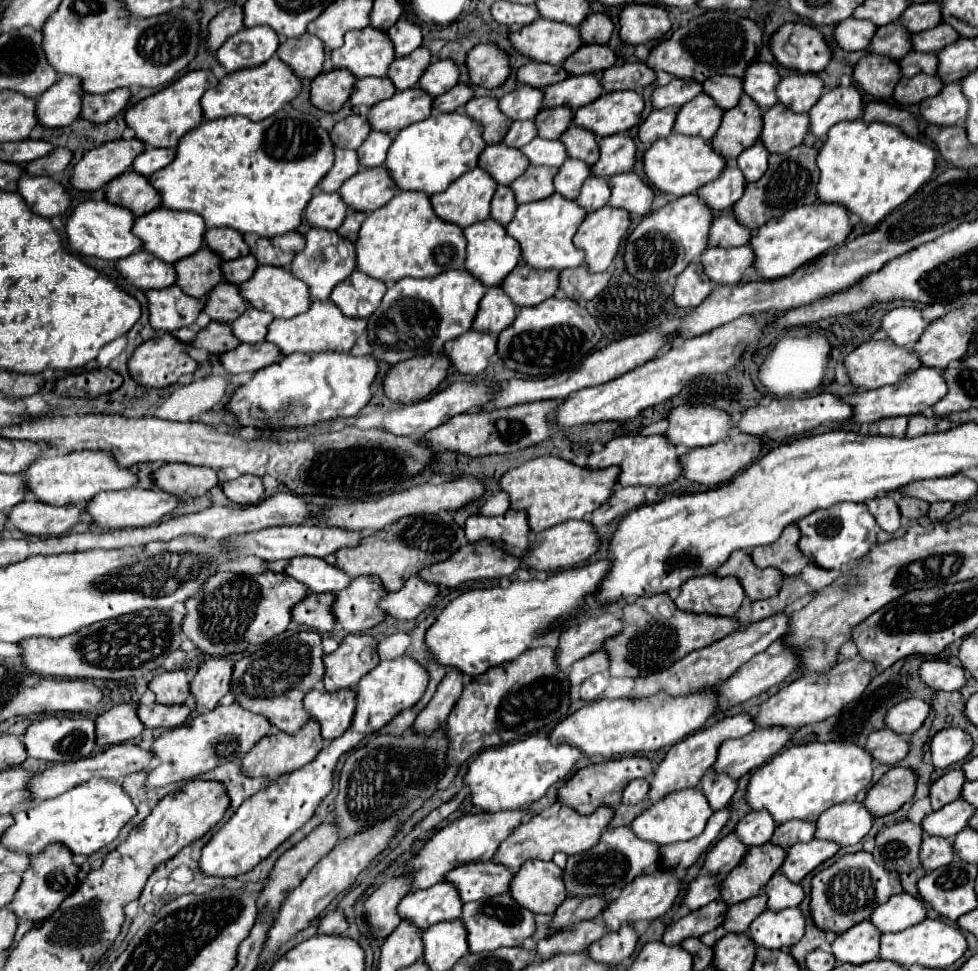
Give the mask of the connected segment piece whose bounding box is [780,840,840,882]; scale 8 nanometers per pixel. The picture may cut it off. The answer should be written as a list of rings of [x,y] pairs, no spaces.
[[[812,840],[806,844],[796,844],[786,850],[786,858],[780,866],[780,874],[790,878],[792,882],[800,882],[808,872],[812,872],[818,864],[832,858],[838,852],[836,842]]]

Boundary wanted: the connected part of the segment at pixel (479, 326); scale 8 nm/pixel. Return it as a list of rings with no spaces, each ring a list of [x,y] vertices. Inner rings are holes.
[[[498,286],[488,288],[484,298],[480,300],[480,308],[472,322],[472,330],[498,336],[508,324],[514,322],[514,308],[516,306],[512,304],[512,300]]]

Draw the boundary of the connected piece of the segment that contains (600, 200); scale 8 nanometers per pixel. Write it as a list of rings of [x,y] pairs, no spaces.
[[[588,178],[582,186],[580,196],[576,198],[578,206],[582,206],[586,212],[598,210],[606,204],[606,200],[610,198],[610,186],[606,178]]]

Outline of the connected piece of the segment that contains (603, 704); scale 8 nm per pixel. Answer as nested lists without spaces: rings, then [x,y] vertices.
[[[700,690],[690,696],[670,698],[658,694],[644,700],[600,700],[586,704],[584,708],[562,720],[550,734],[548,740],[554,746],[568,744],[576,746],[588,758],[620,758],[642,752],[660,750],[686,738],[688,734],[704,728],[706,720],[716,714],[716,698],[712,690]]]

